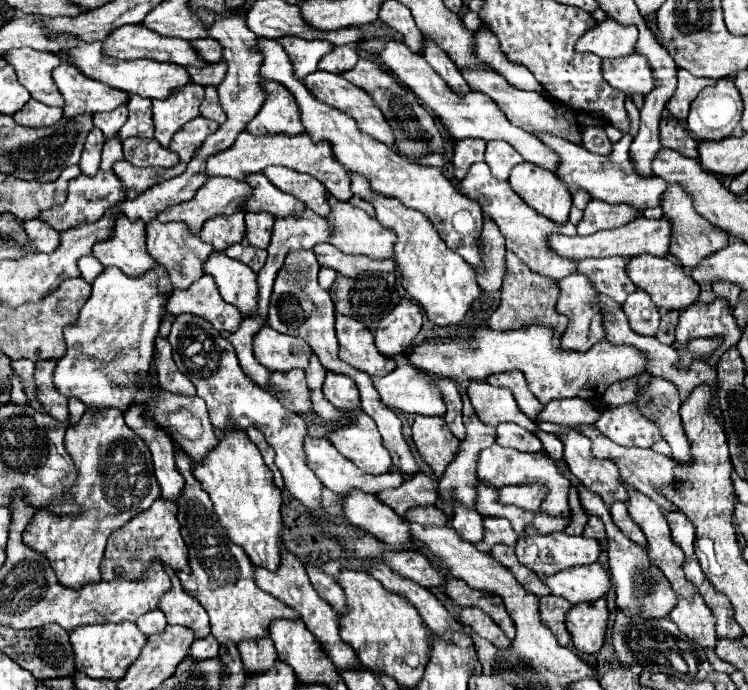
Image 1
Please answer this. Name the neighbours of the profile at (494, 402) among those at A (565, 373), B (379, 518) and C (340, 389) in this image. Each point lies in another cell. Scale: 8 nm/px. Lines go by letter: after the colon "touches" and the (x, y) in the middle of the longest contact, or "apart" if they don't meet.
A: touches (475, 379)
B: apart
C: apart

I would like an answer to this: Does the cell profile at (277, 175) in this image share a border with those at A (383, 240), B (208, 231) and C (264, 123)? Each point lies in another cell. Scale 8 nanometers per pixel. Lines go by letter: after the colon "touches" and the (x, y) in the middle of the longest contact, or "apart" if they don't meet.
A: touches (330, 206)
B: apart
C: apart

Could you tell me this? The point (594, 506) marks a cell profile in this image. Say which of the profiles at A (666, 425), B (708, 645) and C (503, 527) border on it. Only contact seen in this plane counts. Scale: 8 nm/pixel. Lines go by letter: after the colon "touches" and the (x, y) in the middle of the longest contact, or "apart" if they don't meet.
A: apart
B: touches (674, 606)
C: apart

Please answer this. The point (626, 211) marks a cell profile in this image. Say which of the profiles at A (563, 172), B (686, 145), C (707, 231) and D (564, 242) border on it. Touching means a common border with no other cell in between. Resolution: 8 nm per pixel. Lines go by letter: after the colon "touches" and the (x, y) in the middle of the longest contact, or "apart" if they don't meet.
A: touches (616, 203)
B: apart
C: apart
D: touches (608, 228)

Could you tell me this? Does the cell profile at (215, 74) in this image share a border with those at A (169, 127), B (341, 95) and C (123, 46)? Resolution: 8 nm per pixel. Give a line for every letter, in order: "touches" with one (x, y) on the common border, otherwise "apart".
A: touches (197, 83)
B: apart
C: touches (198, 66)

